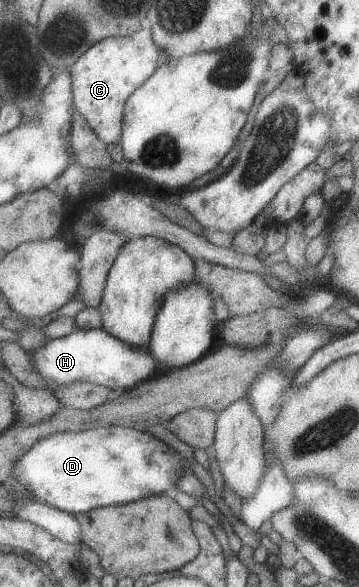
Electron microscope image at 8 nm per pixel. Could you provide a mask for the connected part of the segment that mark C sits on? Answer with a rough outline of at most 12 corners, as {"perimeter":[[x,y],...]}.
{"perimeter":[[146,23],[68,67],[76,109],[108,146],[159,70]]}

